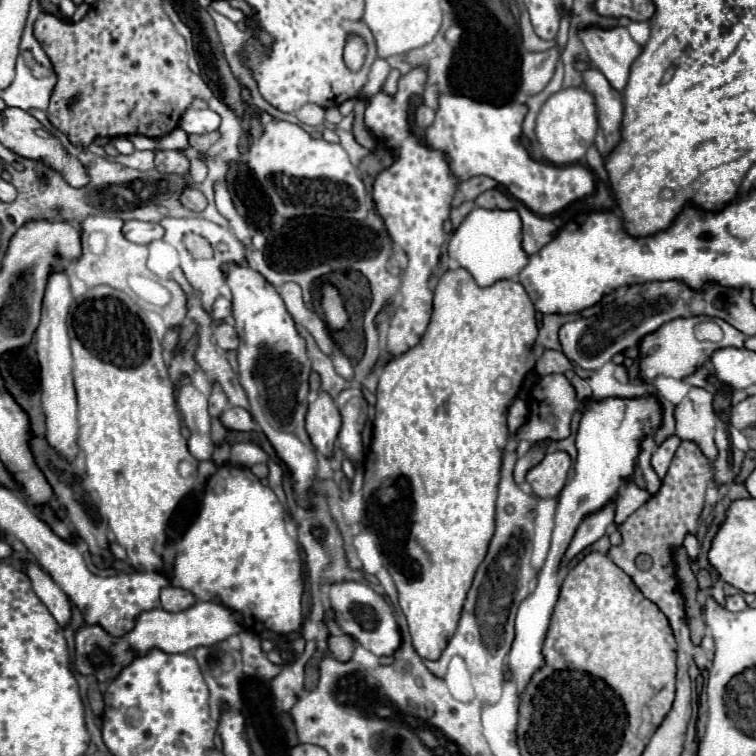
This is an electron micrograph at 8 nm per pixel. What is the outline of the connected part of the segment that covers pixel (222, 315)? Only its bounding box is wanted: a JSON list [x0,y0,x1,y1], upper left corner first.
[211,297,231,321]

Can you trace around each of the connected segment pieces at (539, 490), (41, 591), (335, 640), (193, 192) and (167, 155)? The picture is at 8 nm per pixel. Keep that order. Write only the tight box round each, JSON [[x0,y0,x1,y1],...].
[[527,449,573,499],[25,563,71,627],[329,635,353,661],[179,187,207,213],[155,151,189,175]]

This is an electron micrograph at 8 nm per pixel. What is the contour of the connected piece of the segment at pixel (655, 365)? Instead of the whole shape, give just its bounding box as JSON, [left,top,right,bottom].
[639,317,747,385]

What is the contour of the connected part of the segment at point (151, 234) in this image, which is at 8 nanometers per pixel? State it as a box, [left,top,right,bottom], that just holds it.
[123,221,165,245]

